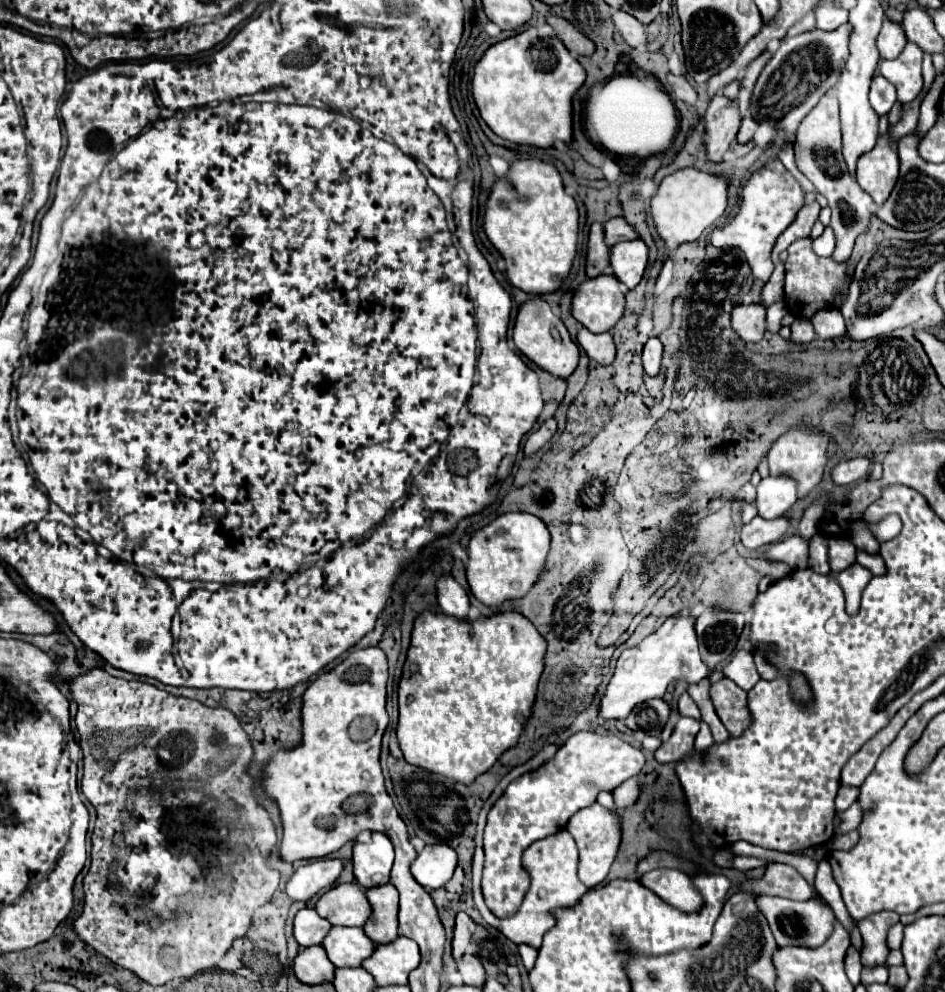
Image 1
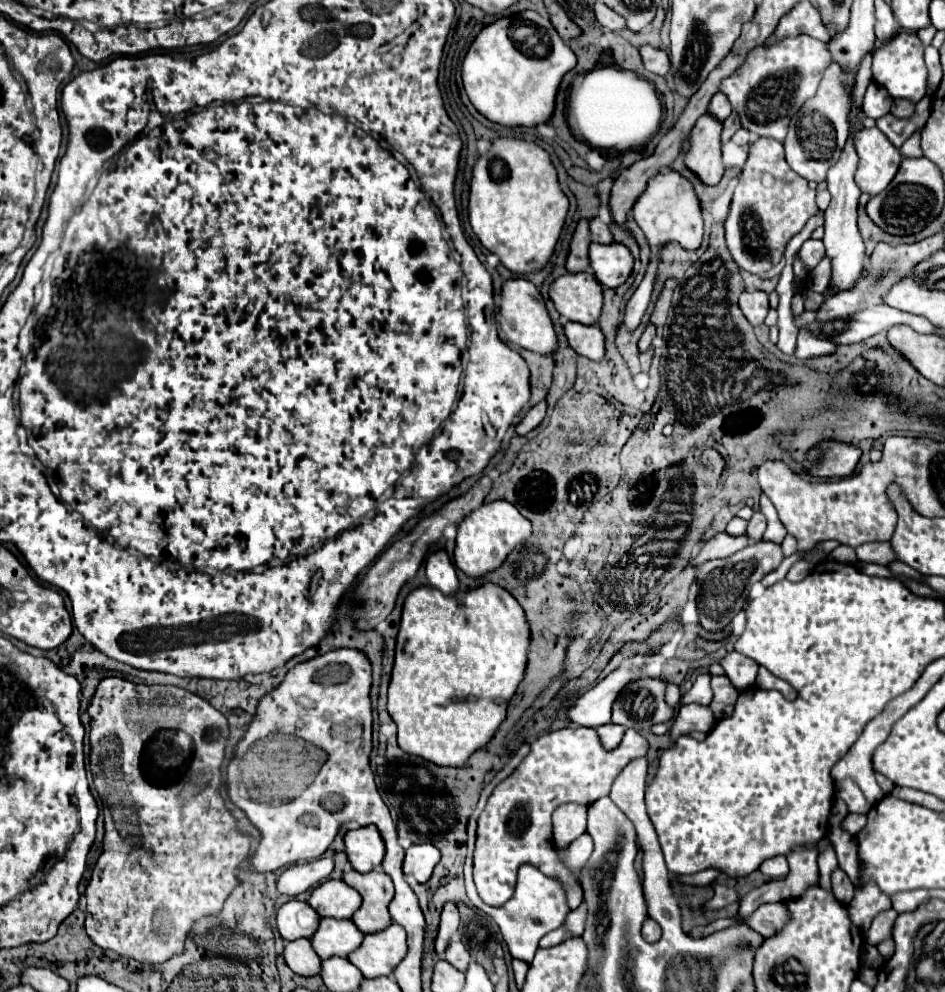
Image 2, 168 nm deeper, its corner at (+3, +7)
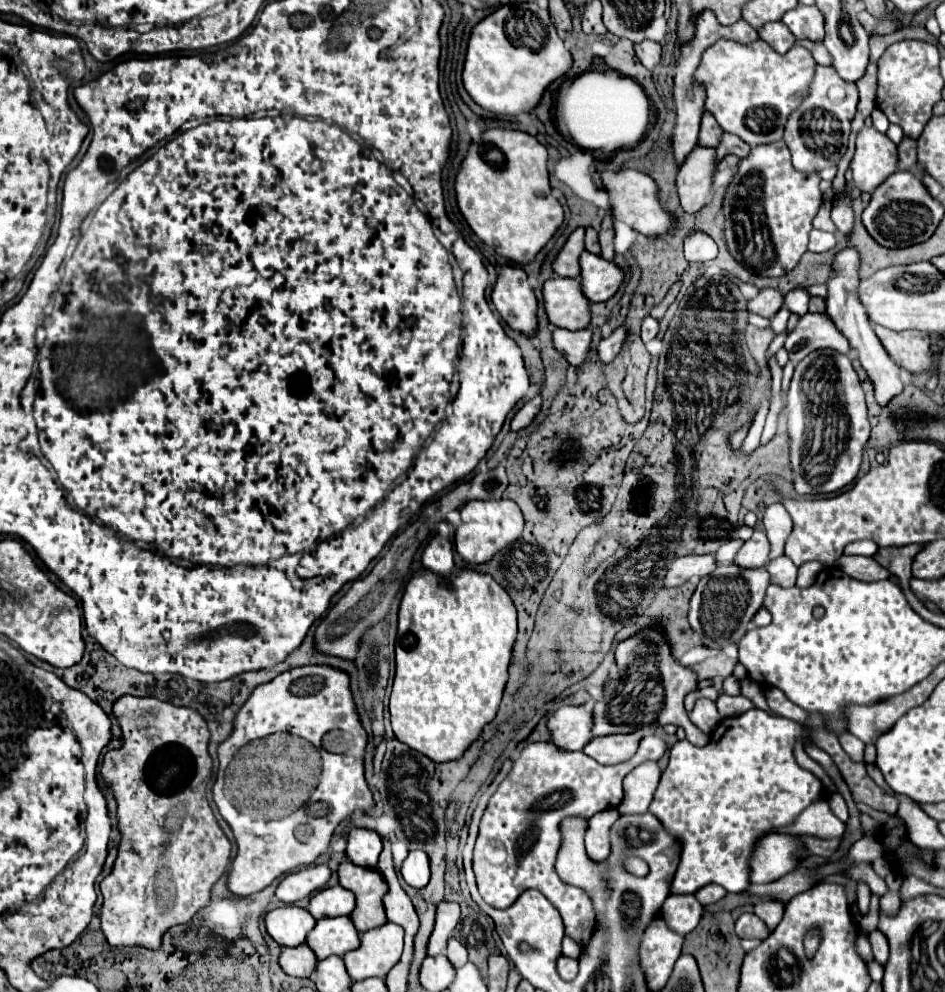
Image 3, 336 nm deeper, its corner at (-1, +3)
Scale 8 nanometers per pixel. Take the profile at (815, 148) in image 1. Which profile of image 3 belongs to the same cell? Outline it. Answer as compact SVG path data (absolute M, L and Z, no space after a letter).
M816 66L816 78L810 86L810 96L790 114L784 130L784 142L792 152L792 164L804 174L820 172L828 166L838 166L848 148L850 124L856 114L858 88L854 82L842 80L832 66Z

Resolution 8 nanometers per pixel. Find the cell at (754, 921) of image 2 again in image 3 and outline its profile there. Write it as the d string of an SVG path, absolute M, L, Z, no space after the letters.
M742 914L736 920L736 934L738 934L738 938L766 940L770 934L770 928L756 914Z

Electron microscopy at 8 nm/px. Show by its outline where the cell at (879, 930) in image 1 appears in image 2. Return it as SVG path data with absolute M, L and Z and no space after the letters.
M868 882L868 886L864 886L864 890L858 890L852 902L848 904L848 914L850 914L850 920L862 932L868 932L868 926L872 924L874 916L888 908L892 908L890 898L886 894L880 894L880 890L876 890L876 886Z

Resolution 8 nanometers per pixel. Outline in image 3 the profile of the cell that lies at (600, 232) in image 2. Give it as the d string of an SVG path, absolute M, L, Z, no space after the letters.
M586 228L586 250L592 254L600 254L600 244L598 244L598 232L594 228Z

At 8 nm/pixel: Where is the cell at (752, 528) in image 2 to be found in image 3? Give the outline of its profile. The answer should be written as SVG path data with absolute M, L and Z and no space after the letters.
M754 530L754 536L744 542L744 546L740 548L740 552L738 552L734 562L740 568L764 566L768 562L768 552L770 552L770 542L766 538L766 532Z

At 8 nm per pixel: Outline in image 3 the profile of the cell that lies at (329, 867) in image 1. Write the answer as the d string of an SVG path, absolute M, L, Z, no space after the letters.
M308 866L302 868L298 872L288 874L276 888L276 896L286 902L286 904L294 904L306 896L310 896L312 892L320 890L326 886L326 882L330 880L332 870L328 866Z

